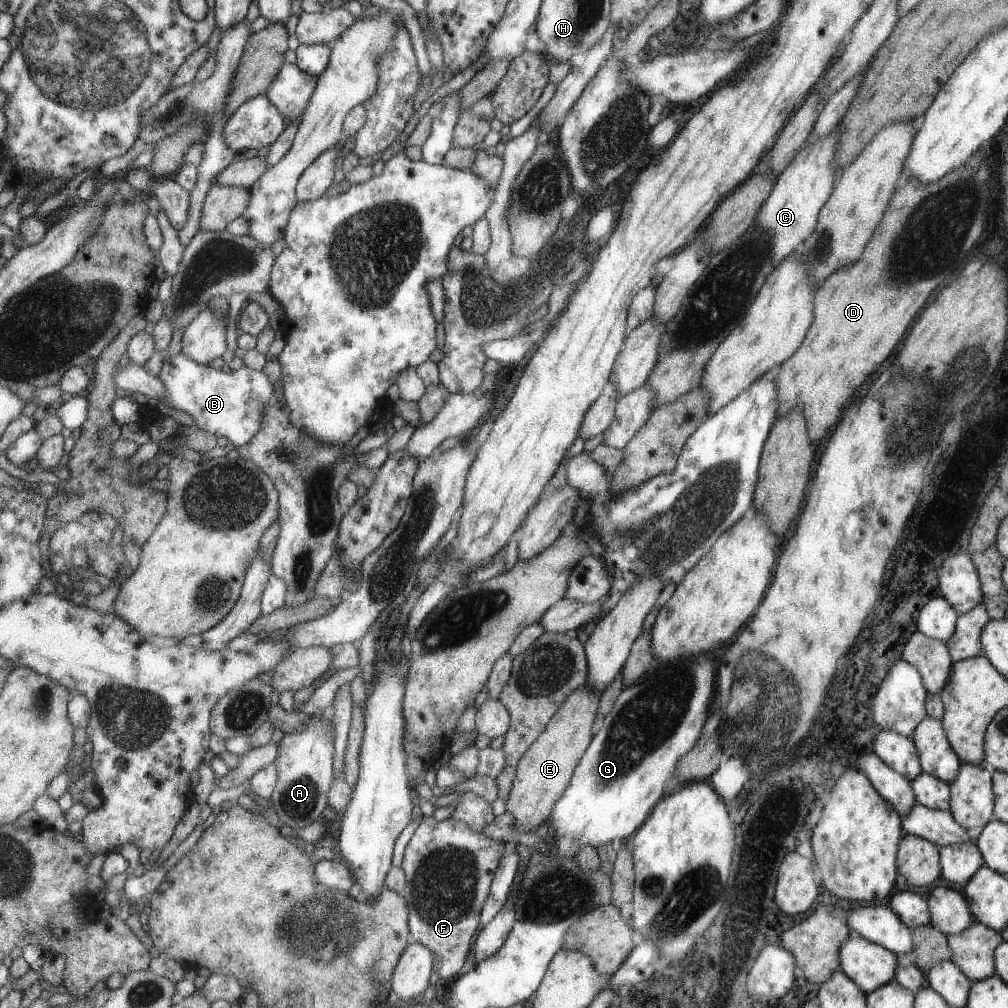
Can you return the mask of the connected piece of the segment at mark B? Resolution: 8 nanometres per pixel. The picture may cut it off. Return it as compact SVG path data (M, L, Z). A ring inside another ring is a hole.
M185 354L166 357L162 362L159 380L166 388L162 404L190 414L196 426L214 436L228 438L230 447L240 448L248 445L262 428L266 409L269 408L274 395L274 383L263 371L257 371L244 365L238 370L224 372L194 362Z

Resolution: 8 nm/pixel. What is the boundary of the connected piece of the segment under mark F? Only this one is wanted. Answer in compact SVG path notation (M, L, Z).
M434 817L422 819L406 846L401 867L406 874L404 892L410 908L409 941L410 944L422 944L433 951L434 972L440 981L458 974L468 958L476 928L481 924L481 920L478 920L481 918L480 910L484 908L492 890L493 878L501 866L504 846L505 842L486 838L486 834L474 831L466 822L452 818L439 822Z

